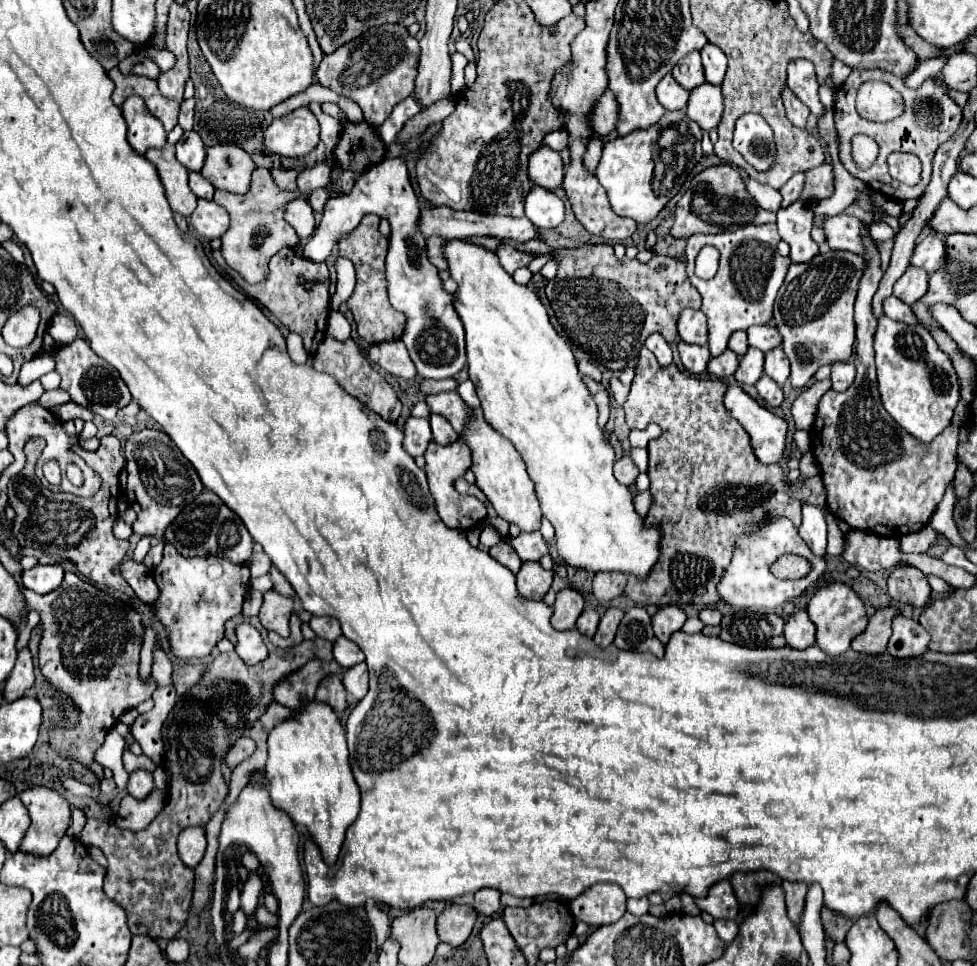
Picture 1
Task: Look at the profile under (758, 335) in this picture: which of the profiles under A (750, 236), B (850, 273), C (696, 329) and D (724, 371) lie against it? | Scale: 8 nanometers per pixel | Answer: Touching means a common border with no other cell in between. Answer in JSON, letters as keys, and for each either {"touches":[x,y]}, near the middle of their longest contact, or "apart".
{"A":{"touches":[756,325]},"B":{"touches":[780,335]},"C":"apart","D":"apart"}

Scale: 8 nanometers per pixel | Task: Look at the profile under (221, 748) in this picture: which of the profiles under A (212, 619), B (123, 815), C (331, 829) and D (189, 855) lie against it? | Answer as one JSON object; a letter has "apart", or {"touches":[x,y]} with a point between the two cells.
{"A":"apart","B":{"touches":[149,822]},"C":{"touches":[268,735]},"D":{"touches":[204,851]}}

